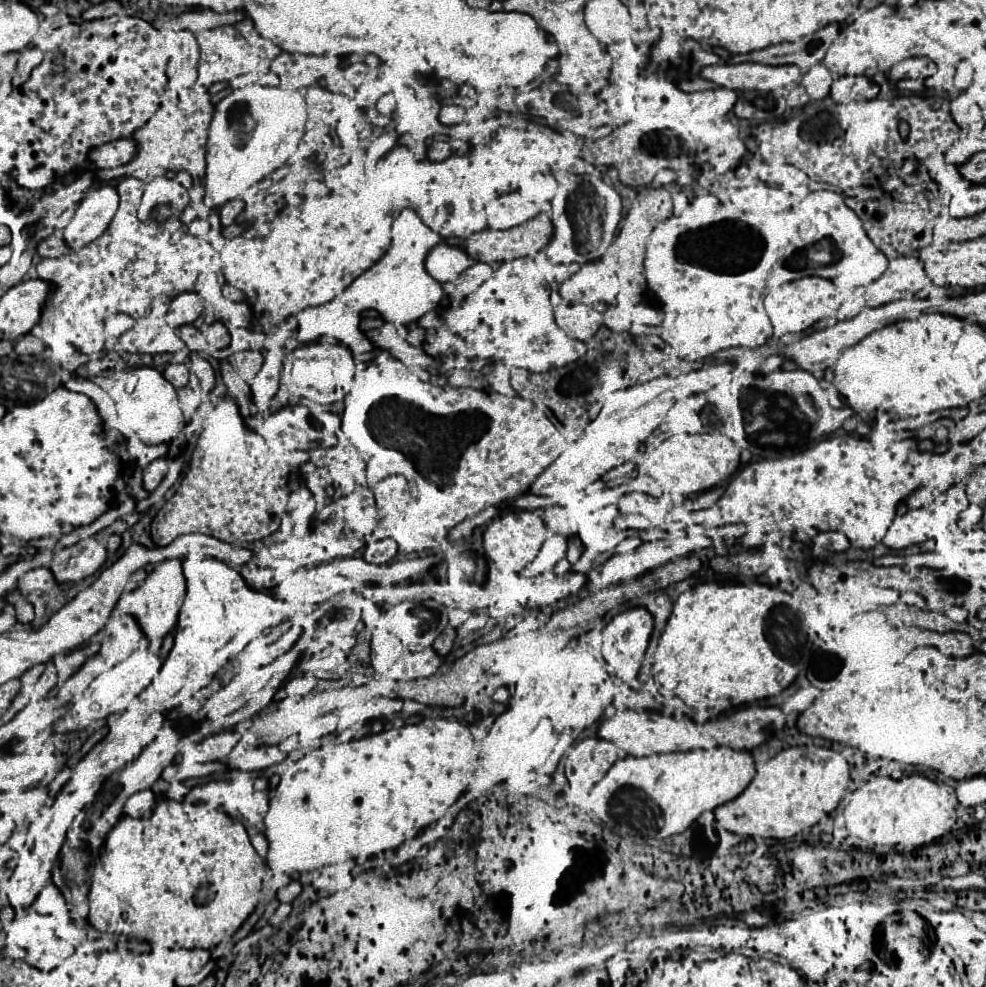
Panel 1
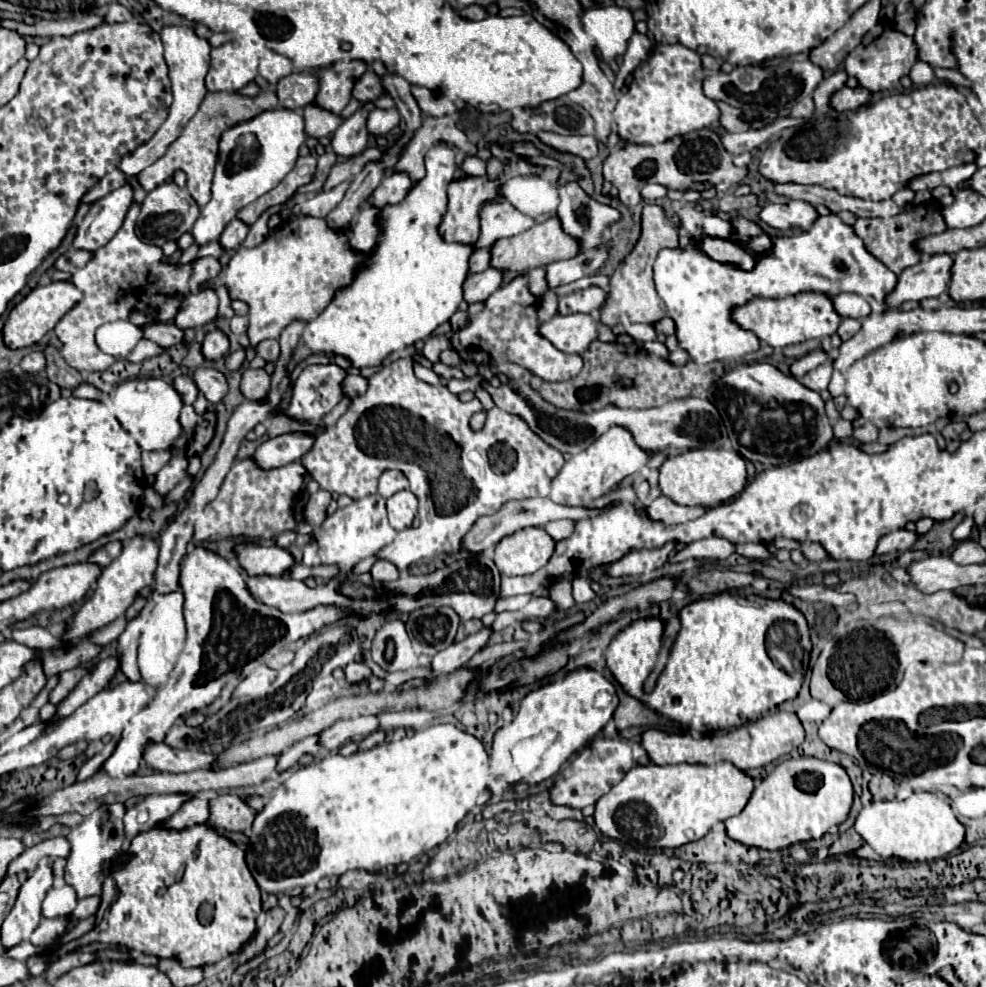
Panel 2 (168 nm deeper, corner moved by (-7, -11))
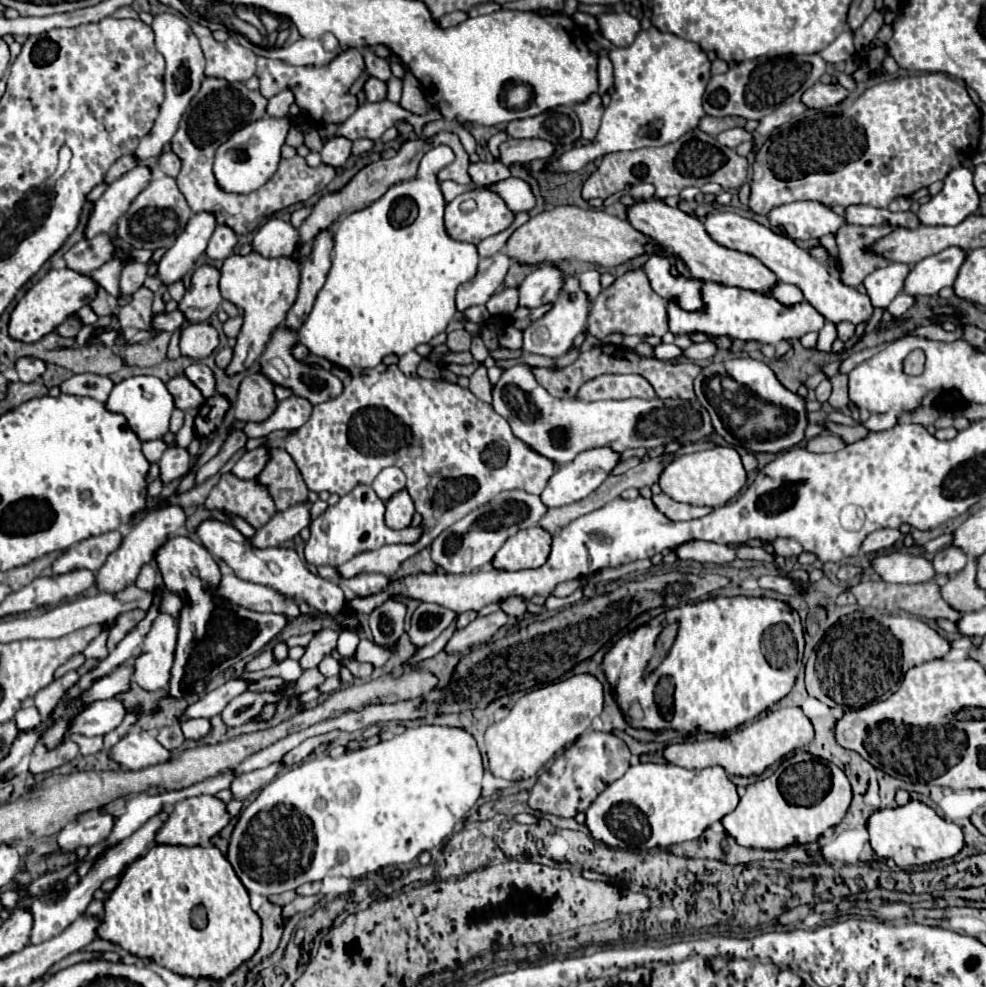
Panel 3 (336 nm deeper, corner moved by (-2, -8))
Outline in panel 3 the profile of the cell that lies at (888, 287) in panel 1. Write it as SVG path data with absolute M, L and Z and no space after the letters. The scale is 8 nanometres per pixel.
M949 247L937 255L931 255L917 265L913 265L905 291L909 295L935 295L943 287L953 285L959 267L965 263L967 251L961 247Z

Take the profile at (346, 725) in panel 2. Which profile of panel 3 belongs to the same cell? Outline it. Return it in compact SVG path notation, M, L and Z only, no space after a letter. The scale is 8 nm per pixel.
M331 731L323 735L306 739L283 757L283 764L287 765L287 767L291 767L291 765L303 761L319 746L319 744L332 743L338 737L338 734L339 731Z

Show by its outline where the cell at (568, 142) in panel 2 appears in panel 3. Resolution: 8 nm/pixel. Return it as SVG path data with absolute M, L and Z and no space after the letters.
M507 139L499 145L501 163L513 165L513 163L527 163L533 159L549 159L555 151L553 143L547 143L543 139Z

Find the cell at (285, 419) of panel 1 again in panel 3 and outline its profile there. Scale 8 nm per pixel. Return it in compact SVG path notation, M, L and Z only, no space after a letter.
M257 447L253 451L247 451L237 463L235 467L231 469L231 473L239 479L251 479L251 477L257 477L259 471L265 467L267 463L267 447Z

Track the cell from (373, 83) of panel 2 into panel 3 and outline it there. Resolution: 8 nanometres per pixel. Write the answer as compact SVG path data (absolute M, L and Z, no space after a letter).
M369 77L369 81L365 83L365 93L367 93L367 101L385 101L387 99L387 83L375 77Z

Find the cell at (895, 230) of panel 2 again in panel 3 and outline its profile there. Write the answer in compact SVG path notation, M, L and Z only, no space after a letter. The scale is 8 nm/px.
M845 223L837 233L837 245L841 255L841 281L849 287L859 287L863 279L879 269L885 267L887 261L871 255L867 249L871 243L879 241L883 235L891 233L893 227L855 227Z

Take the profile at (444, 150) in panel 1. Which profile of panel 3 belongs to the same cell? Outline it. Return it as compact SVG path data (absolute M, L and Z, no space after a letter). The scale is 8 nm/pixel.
M437 145L431 151L425 153L425 157L421 159L419 165L419 175L411 181L411 183L397 183L395 187L391 187L391 191L387 191L387 195L383 195L383 199L379 199L379 203L373 203L371 207L367 207L367 211L357 211L355 215L347 215L345 219L339 221L339 225L333 227L333 259L331 259L331 269L327 273L327 281L323 285L323 289L319 291L315 305L309 313L309 317L305 319L305 323L299 329L299 341L313 353L319 357L325 357L341 367L359 367L359 369L371 369L377 367L383 357L387 355L405 355L407 351L413 351L417 345L421 343L429 343L435 335L443 333L449 325L449 321L455 315L455 291L461 283L473 279L477 275L477 267L479 267L479 255L477 255L477 247L471 243L461 243L461 241L453 241L443 225L443 211L445 211L445 199L443 193L439 189L439 183L435 179L435 171L441 171L443 167L447 167L451 161L455 159L453 151L449 147Z

